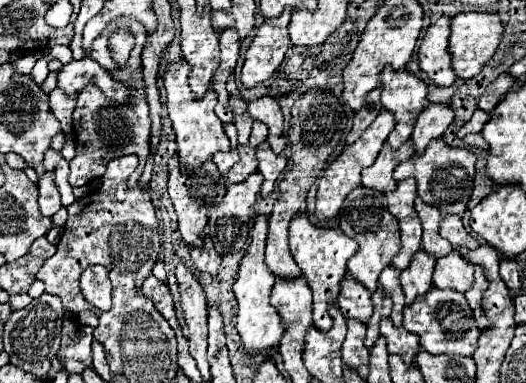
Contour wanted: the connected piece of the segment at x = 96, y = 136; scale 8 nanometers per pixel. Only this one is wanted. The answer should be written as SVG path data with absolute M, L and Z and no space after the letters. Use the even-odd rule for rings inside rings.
M117 18L93 42L91 56L101 66L109 68L109 72L115 72L115 74L121 72L121 70L129 70L127 82L131 82L131 86L133 86L131 88L133 98L131 98L131 104L117 104L117 102L109 100L93 84L81 90L81 94L77 98L77 106L73 110L73 136L75 136L75 144L77 144L77 154L71 160L71 174L69 174L69 184L71 186L83 186L83 184L89 184L95 178L101 178L103 172L105 172L105 168L107 168L107 162L113 160L113 158L117 158L117 156L125 156L125 154L137 154L139 156L139 166L137 166L137 170L127 180L129 188L137 186L137 180L139 180L139 176L143 172L143 166L145 166L145 160L147 160L147 154L149 154L149 126L151 126L147 98L145 98L145 90L143 90L143 78L141 78L141 50L143 50L145 40L147 40L145 28L137 20ZM117 28L129 28L133 32L133 38L135 38L133 52L129 56L127 66L123 66L123 68L115 60L111 60L111 52L109 52L109 36Z

